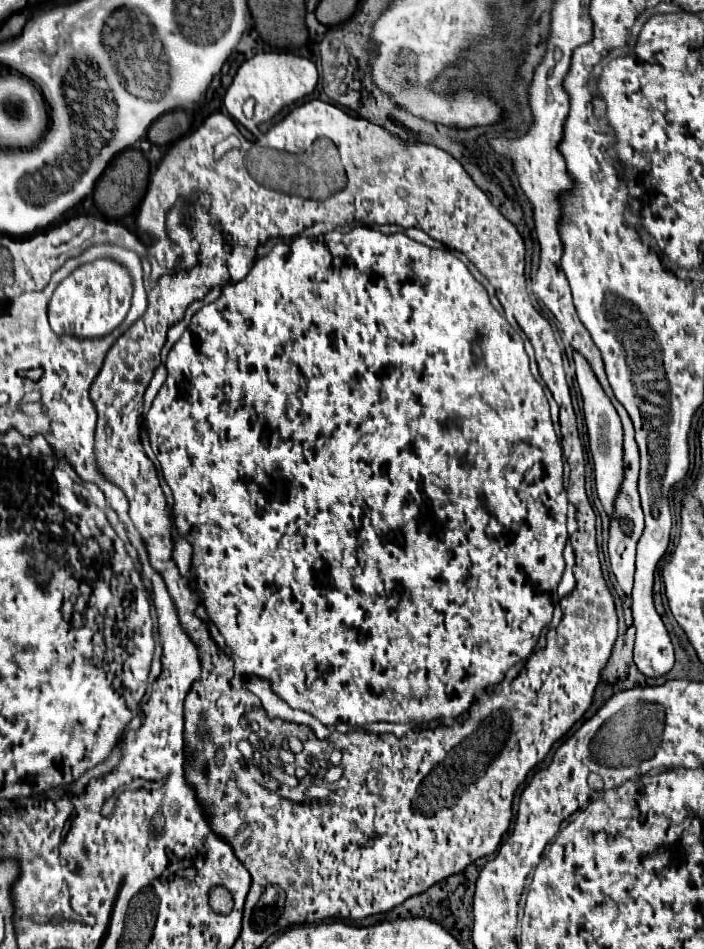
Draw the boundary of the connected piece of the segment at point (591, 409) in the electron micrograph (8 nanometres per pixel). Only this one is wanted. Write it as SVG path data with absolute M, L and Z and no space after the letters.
M574 353L574 363L576 363L576 379L578 387L582 393L584 401L584 421L588 427L588 439L590 439L590 453L596 465L594 477L596 477L596 487L598 487L598 497L606 509L606 513L612 513L612 501L616 499L616 487L620 487L620 481L624 477L624 463L622 463L622 429L620 429L620 419L616 415L616 409L608 401L606 393L600 389L600 383L596 381L596 375L592 369L588 369L588 363L580 353Z

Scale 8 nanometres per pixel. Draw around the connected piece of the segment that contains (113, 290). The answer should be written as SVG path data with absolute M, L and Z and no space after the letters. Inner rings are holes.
M102 257L76 267L54 291L48 305L48 319L58 335L104 337L112 333L126 317L132 299L132 279L124 265Z

